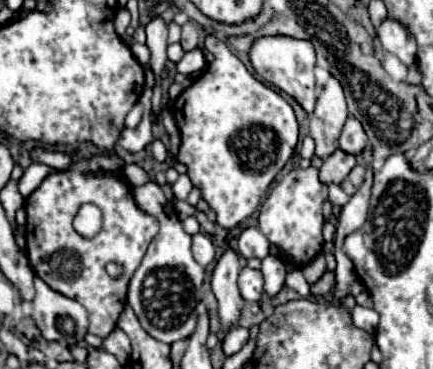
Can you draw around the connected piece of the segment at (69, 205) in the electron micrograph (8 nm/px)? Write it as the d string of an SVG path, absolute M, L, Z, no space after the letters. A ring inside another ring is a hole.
M98 155L92 159L78 159L74 157L76 163L68 169L68 171L56 171L52 175L48 175L42 185L26 199L24 209L28 213L28 221L26 221L26 251L28 251L28 259L30 265L34 269L34 273L54 291L72 297L76 301L80 301L86 311L88 311L88 319L90 319L90 333L98 335L98 337L106 337L118 321L118 315L124 309L126 303L126 291L128 291L128 283L130 277L134 275L134 271L138 269L138 263L142 261L142 257L146 255L146 247L150 245L150 239L154 239L154 235L158 233L158 221L146 213L142 213L134 199L132 199L132 187L120 179L114 177L96 177L92 175L94 169L106 169L106 171L114 171L122 167L122 161L116 155ZM86 203L94 203L96 207L102 209L102 229L96 237L86 239L82 235L78 235L72 227L72 221L78 213L78 209ZM106 263L118 263L122 265L122 275L118 279L112 279L106 273Z

